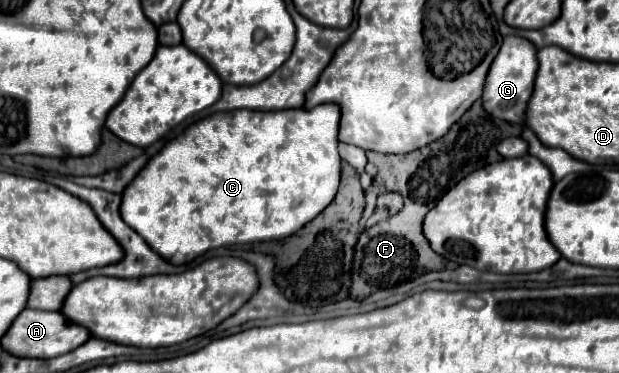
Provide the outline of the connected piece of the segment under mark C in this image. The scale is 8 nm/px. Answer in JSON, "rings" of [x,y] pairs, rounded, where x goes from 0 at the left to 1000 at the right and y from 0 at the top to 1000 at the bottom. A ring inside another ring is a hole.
{"rings":[[[522,276],[506,287],[502,298],[483,287],[483,292],[454,292],[454,298],[409,298],[409,292],[383,292],[383,298],[360,298],[344,303],[315,335],[309,335],[296,362],[273,378],[228,458],[225,469],[205,496],[199,512],[199,544],[195,544],[195,582],[208,609],[215,609],[241,657],[247,673],[254,673],[267,700],[279,710],[299,710],[328,684],[338,668],[351,668],[357,657],[386,657],[386,651],[412,651],[412,646],[441,646],[441,641],[460,641],[473,625],[480,625],[499,587],[509,587],[544,523],[548,480],[551,480],[551,421],[544,410],[544,357],[548,357],[548,319],[551,292],[544,276]]]}

